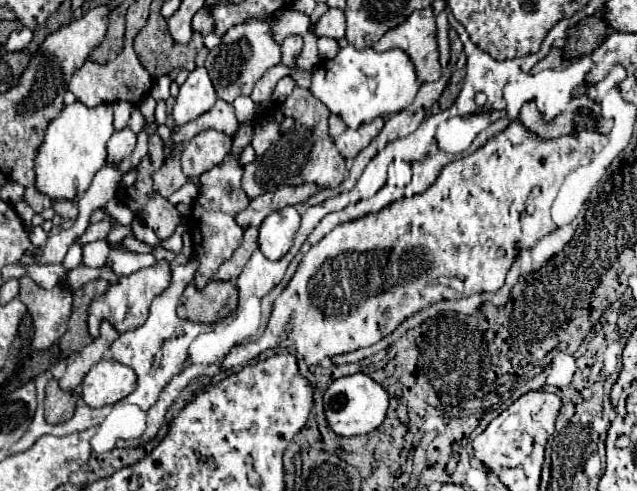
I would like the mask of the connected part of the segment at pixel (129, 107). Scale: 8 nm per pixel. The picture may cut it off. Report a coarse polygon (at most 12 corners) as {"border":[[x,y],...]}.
{"border":[[119,101],[115,109],[115,129],[127,127],[133,103]]}

